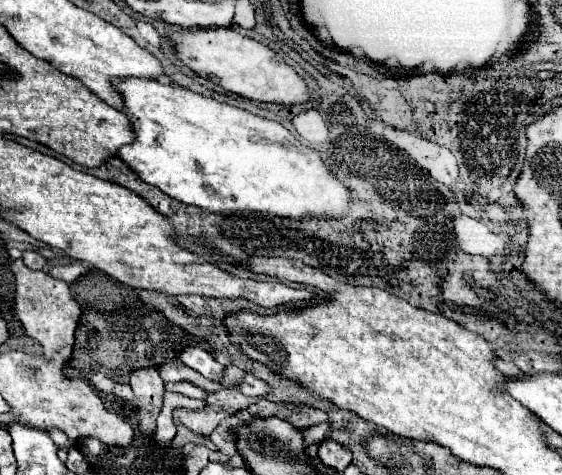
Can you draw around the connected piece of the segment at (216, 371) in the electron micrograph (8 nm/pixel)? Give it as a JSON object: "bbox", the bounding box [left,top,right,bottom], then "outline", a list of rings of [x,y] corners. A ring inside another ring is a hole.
{"bbox":[180,346,226,382],"outline":[[[198,346],[186,348],[186,350],[180,354],[180,360],[182,360],[188,368],[200,372],[204,378],[208,378],[208,380],[212,380],[212,382],[222,382],[222,380],[224,380],[224,370],[226,370],[226,366],[222,366],[222,364],[220,364],[218,360],[214,360],[206,350],[202,350],[202,348],[198,348]]]}

